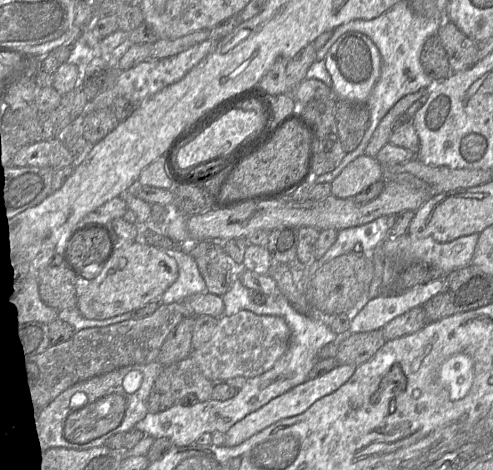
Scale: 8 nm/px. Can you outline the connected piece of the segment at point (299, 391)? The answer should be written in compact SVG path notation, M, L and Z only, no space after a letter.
M342 364L323 375L308 379L305 382L293 387L284 394L277 396L258 410L248 414L242 420L234 424L225 433L225 443L223 446L237 446L252 437L253 435L276 423L277 421L303 413L314 402L328 394L331 394L343 384L345 384L353 375L356 368L357 367L353 365Z

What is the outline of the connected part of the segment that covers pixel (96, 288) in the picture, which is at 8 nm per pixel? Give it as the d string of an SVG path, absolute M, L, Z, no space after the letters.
M140 242L118 244L99 275L82 284L76 306L87 319L104 320L134 312L152 302L161 301L178 276L178 263L167 252Z

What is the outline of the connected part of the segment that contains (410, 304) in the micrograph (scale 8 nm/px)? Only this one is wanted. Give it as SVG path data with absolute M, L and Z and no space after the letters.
M445 276L406 291L395 291L369 300L359 311L352 312L350 333L381 330L392 319L416 307L422 307L437 295L445 284Z

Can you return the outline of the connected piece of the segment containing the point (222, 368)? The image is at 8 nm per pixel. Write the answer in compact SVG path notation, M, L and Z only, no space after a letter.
M241 311L232 316L221 316L211 339L190 357L200 372L214 383L237 376L252 378L270 370L288 351L291 330L280 316L257 315Z

